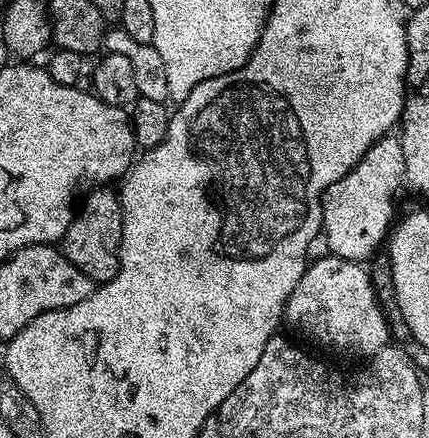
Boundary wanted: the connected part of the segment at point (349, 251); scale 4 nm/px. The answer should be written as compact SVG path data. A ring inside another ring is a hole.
M398 136L382 137L354 167L337 183L327 186L323 203L323 227L321 232L328 240L330 256L346 261L367 263L380 252L379 245L388 240L392 228L391 216L395 213L395 201L391 196L404 184L405 158Z

